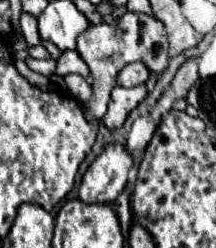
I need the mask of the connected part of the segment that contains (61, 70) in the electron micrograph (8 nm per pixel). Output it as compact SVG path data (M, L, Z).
M65 51L59 59L57 59L57 71L59 77L65 77L69 73L79 73L85 79L89 78L89 67L87 63L79 57L77 51Z

